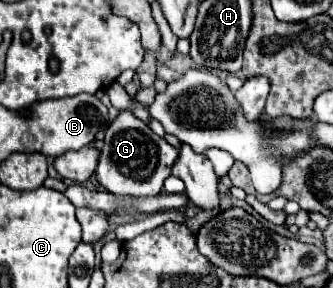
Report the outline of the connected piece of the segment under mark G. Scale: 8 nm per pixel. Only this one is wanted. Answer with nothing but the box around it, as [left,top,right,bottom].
[96,113,178,195]

